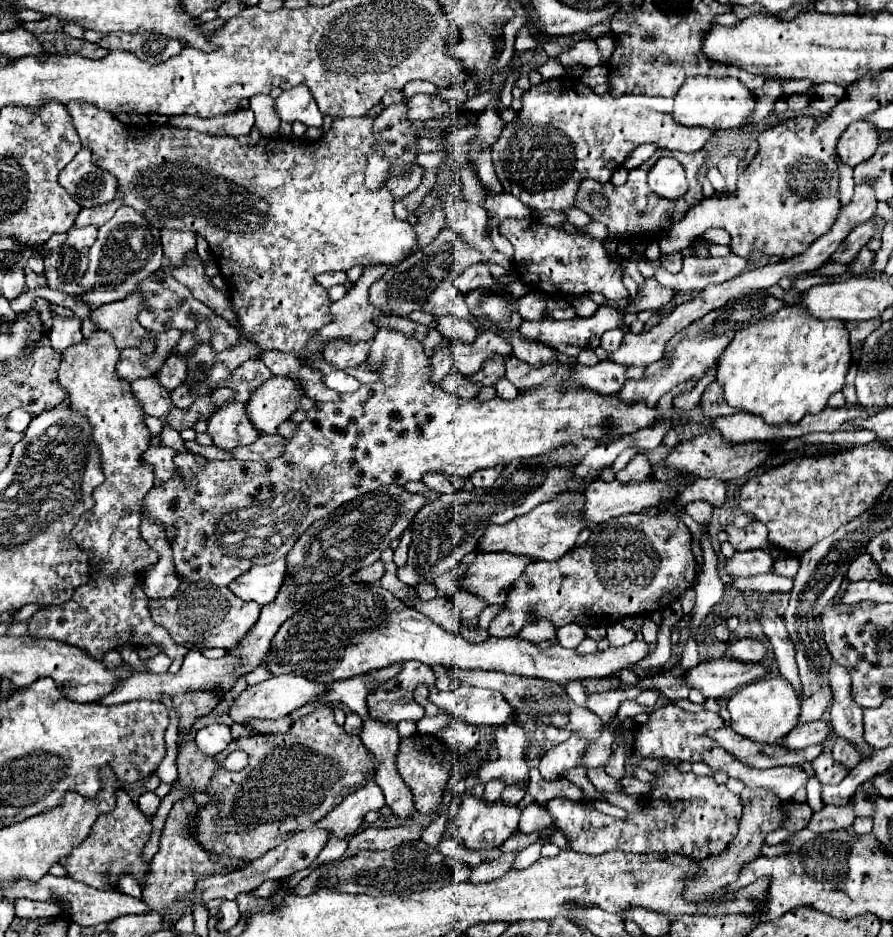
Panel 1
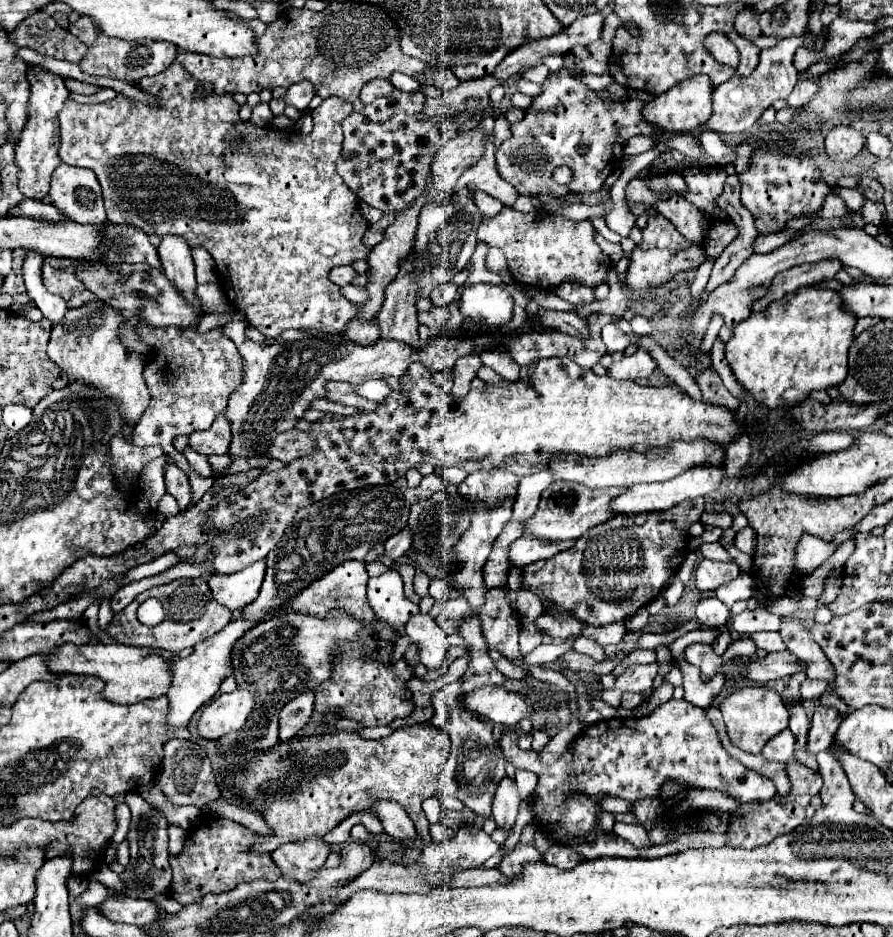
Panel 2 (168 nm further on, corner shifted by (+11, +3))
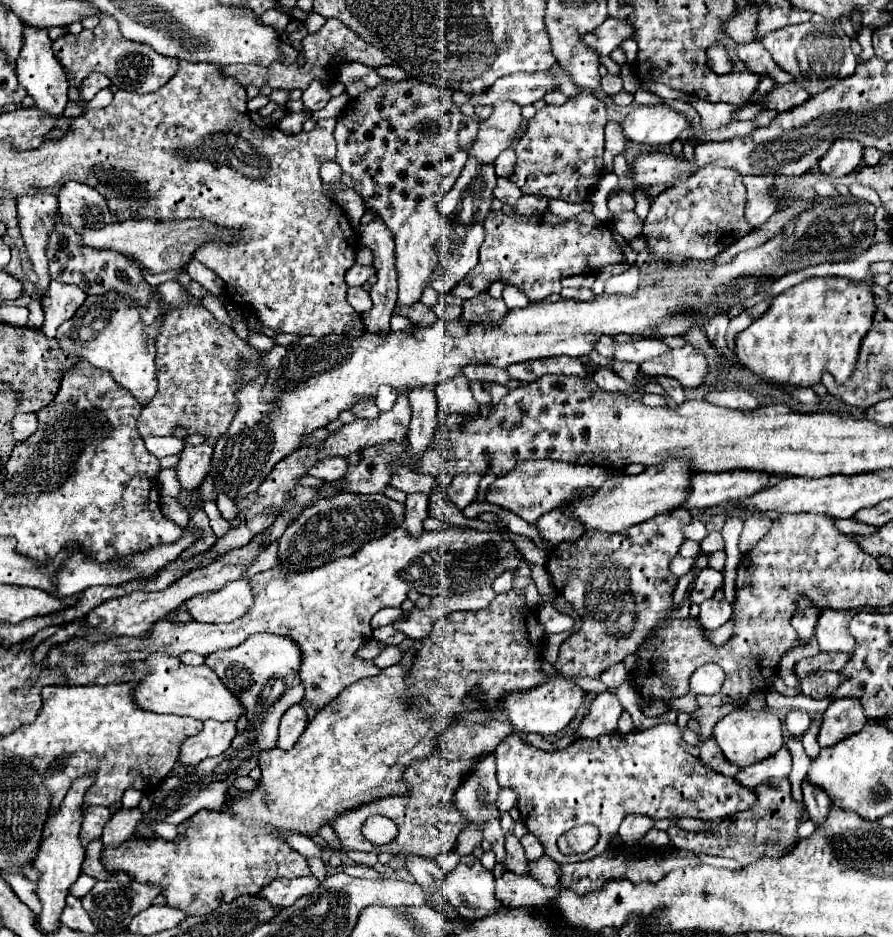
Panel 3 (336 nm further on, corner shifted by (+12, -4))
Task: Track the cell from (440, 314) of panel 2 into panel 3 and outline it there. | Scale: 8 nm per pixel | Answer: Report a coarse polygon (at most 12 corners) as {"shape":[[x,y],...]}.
{"shape":[[422,302],[412,308],[396,308],[414,326],[428,328],[438,320]]}

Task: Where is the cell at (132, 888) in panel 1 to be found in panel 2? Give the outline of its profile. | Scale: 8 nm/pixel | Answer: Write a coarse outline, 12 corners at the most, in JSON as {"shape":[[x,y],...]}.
{"shape":[[129,805],[115,807],[117,831],[111,843],[119,845],[129,831],[131,821]]}

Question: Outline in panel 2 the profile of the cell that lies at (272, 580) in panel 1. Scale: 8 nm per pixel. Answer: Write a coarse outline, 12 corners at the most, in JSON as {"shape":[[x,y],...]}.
{"shape":[[265,561],[211,575],[217,603],[235,611],[255,601]]}

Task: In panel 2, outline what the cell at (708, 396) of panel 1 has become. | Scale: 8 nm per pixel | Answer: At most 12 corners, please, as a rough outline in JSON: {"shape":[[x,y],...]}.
{"shape":[[713,367],[695,377],[705,401],[739,407]]}

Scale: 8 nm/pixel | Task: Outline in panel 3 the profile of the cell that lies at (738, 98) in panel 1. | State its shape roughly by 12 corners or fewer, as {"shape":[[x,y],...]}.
{"shape":[[664,104],[632,110],[624,136],[640,144],[672,144],[690,118]]}

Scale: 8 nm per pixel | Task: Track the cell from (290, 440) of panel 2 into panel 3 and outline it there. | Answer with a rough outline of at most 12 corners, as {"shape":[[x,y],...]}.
{"shape":[[342,456],[322,458],[308,474],[340,480],[346,474]]}

